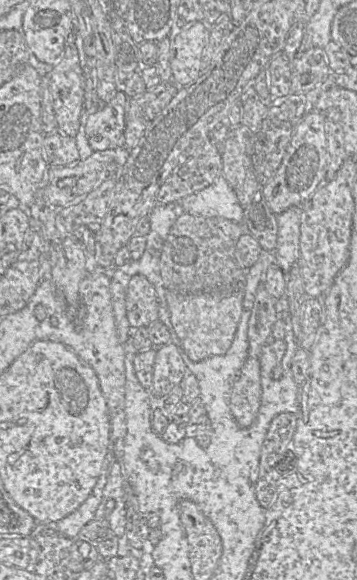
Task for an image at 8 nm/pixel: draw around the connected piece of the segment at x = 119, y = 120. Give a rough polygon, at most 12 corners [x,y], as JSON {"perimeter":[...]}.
{"perimeter":[[118,90],[84,116],[94,152],[123,146],[129,97]]}

